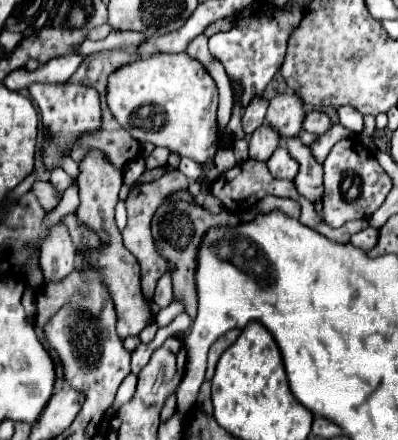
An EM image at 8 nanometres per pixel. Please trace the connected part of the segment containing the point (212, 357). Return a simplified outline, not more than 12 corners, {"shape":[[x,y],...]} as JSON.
{"shape":[[238,328],[222,334],[208,352],[206,380],[212,380],[218,358],[234,344]]}

